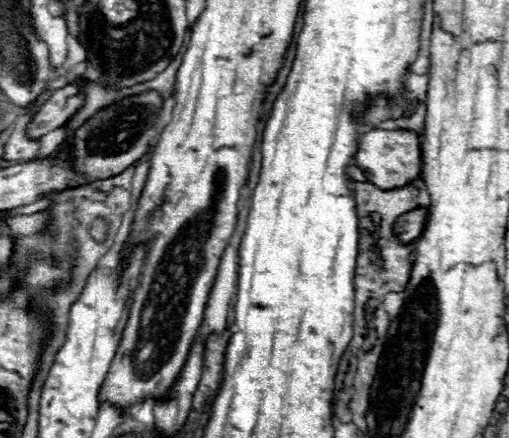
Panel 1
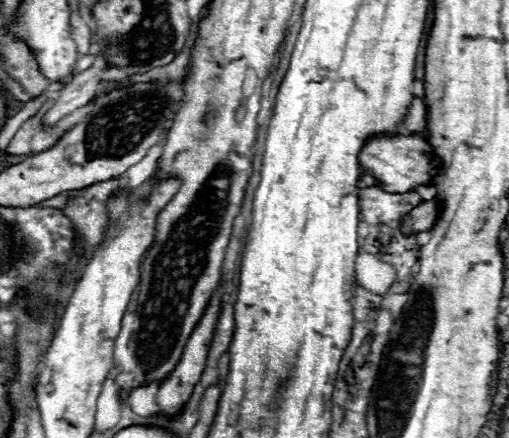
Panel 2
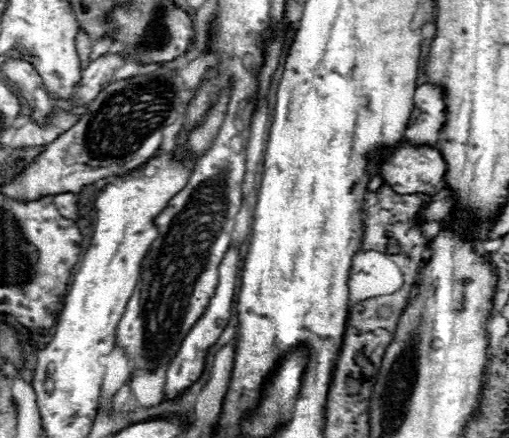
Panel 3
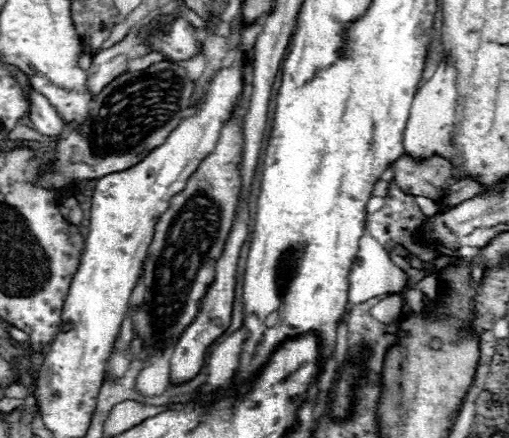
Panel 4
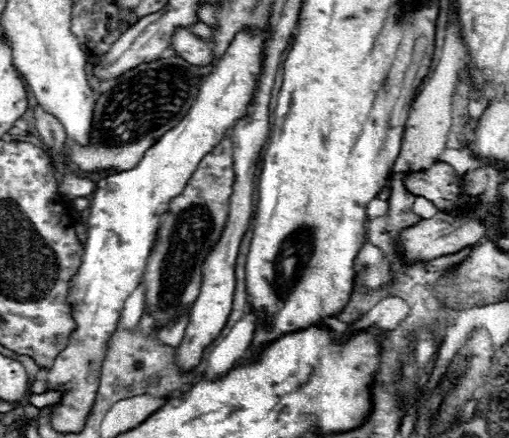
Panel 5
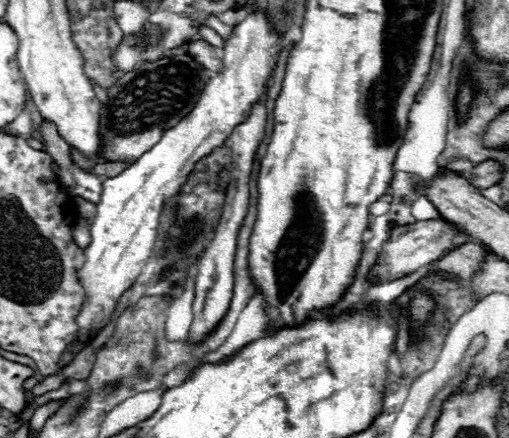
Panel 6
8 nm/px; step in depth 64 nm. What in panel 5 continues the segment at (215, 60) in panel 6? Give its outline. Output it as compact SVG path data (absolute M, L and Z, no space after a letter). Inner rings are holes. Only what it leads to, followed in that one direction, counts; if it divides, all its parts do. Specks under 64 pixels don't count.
M180 28L176 34L174 34L174 42L172 42L174 50L178 52L178 56L182 56L184 60L188 60L190 64L196 64L196 66L208 66L214 62L214 56L212 56L212 48L206 40L190 34L188 30Z

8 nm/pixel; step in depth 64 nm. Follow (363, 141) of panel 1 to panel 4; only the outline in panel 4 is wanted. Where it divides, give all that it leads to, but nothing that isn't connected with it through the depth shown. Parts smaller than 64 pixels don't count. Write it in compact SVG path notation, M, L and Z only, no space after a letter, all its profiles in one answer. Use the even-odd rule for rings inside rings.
M400 156L392 166L394 178L406 194L426 196L440 204L450 192L450 178L454 168L440 156L434 156L420 164L412 162L408 156Z

